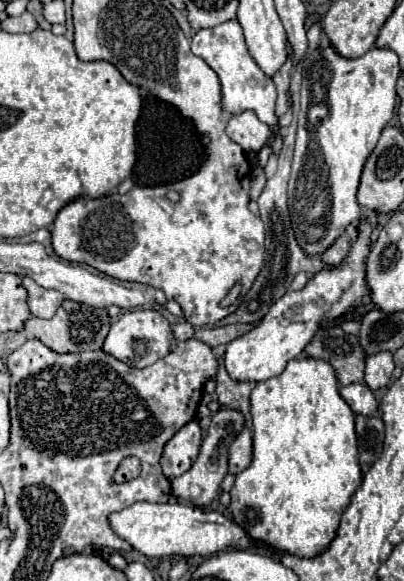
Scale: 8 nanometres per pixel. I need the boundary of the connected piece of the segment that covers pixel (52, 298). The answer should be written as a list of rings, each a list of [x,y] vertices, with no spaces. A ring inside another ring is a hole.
[[[23,277],[23,287],[27,289],[27,303],[29,303],[29,309],[35,317],[41,317],[41,319],[49,319],[55,315],[57,307],[63,303],[65,295],[59,293],[59,291],[51,291],[51,289],[45,289],[41,285],[37,285],[31,277]]]

